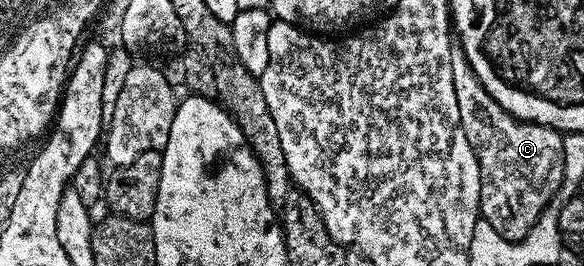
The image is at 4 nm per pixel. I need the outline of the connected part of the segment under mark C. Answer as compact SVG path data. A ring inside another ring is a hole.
M457 45L452 46L452 86L456 89L456 105L460 105L464 137L468 137L468 145L472 145L480 165L481 222L501 239L523 239L562 186L563 132L539 123L523 123L509 115L480 85Z

